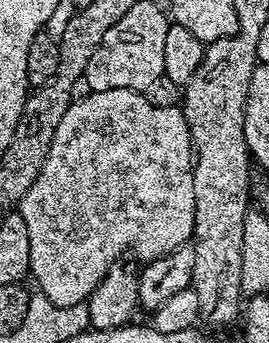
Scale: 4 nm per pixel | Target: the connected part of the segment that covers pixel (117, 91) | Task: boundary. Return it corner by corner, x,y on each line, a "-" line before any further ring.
114,88
113,90
93,90
85,93
85,98
77,97
70,104
70,108
66,108
66,116
62,116
62,124
58,124
58,132
54,132
54,144
50,144
50,152
46,156
46,164
42,164
42,172
38,172
38,180
34,180
34,184
30,184
30,188
26,192
26,196
22,196
18,212
22,216
22,220
26,220
26,233
30,236
30,274
38,285
39,293
45,294
46,297
54,304
59,306
79,306
87,303
88,297
94,292
94,288
98,288
100,281
108,274
109,268
113,266
114,260
119,254
124,254
127,250
133,250
138,257
141,258
141,263
147,264
153,262
156,258
166,256
170,252
174,252
177,248
185,245
192,238
192,229
196,223
196,205
194,204
194,172
192,171
192,163
194,161
194,151
192,149
192,136
188,121
184,115
183,109
179,105
176,106
155,106
150,99
139,90
123,90
122,88

